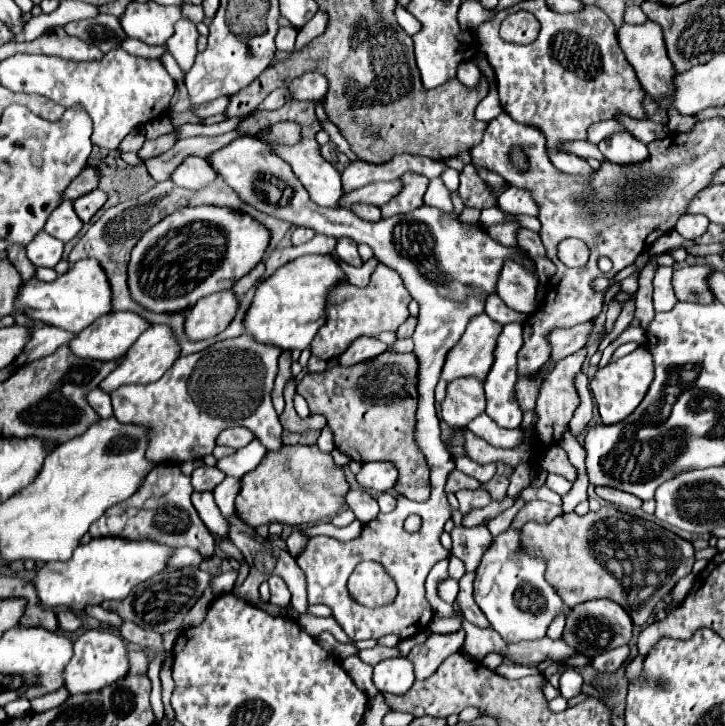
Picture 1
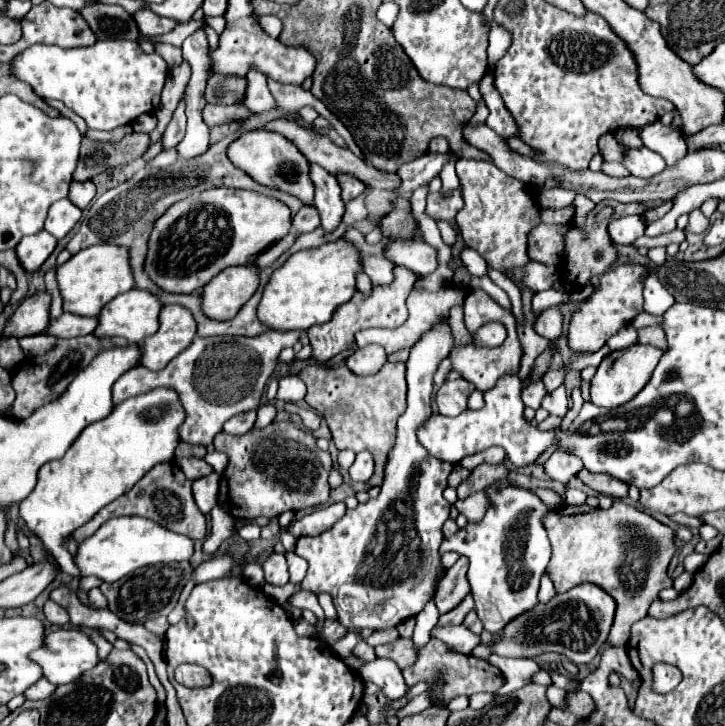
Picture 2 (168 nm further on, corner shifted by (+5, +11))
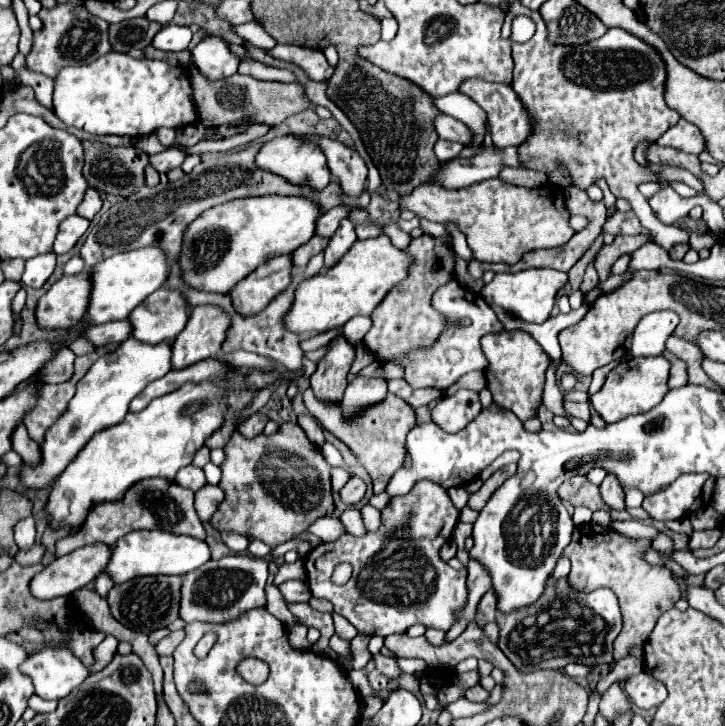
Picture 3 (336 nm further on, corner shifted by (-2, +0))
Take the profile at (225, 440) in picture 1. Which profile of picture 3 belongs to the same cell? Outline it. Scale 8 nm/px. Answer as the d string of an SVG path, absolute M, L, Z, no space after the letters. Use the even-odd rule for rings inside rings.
M257 412L247 422L243 422L243 426L239 426L239 432L243 436L247 436L247 438L255 438L255 436L259 436L263 432L263 428L265 428L267 422L269 422L269 416Z

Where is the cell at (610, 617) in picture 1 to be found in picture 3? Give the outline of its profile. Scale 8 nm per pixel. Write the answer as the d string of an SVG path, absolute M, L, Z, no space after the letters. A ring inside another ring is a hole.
M549 576L545 590L535 604L507 614L499 612L497 626L497 644L503 654L515 664L515 668L531 672L539 668L561 670L569 662L585 666L611 664L613 642L619 636L623 622L617 598L609 588L601 588L595 592L579 592L569 588L567 578L555 580L553 576Z

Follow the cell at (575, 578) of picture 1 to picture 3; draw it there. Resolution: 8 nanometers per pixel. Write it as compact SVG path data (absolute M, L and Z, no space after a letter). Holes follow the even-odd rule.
M585 524L581 528L575 528L573 532L573 540L571 544L565 548L565 556L571 560L571 572L569 572L569 584L577 590L597 590L597 588L609 588L615 592L615 596L619 598L619 606L621 606L621 614L623 614L623 630L615 640L615 660L621 660L625 656L629 656L629 648L641 642L647 642L649 634L653 632L659 616L667 610L671 610L675 606L675 602L681 598L681 586L677 582L677 578L673 576L673 572L669 568L657 568L657 566L649 566L643 558L641 552L649 546L649 540L645 538L627 538L623 534L613 532L611 528L599 526L599 524Z

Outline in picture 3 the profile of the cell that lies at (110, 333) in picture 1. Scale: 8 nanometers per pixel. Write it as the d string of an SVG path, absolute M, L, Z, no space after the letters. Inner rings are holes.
M159 288L155 296L149 296L131 312L133 336L147 344L159 344L161 340L175 340L189 320L189 302L175 288Z

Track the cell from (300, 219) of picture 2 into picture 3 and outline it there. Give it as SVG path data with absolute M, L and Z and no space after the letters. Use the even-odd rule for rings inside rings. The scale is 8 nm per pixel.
M335 206L329 212L325 212L319 220L317 220L317 234L321 236L333 236L333 232L339 228L339 222L343 218L349 216L349 212L353 210L353 206Z

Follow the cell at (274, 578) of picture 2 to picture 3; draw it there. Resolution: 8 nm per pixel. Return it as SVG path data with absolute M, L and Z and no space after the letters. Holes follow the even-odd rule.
M307 580L283 582L279 586L279 590L287 602L309 602L309 598L311 598L311 590L309 590Z

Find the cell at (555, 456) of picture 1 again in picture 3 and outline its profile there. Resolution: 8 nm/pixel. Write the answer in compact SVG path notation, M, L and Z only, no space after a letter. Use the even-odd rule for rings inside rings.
M607 474L603 484L601 484L601 496L605 500L607 506L615 508L615 510L625 510L625 502L623 502L623 490L619 480L613 474Z

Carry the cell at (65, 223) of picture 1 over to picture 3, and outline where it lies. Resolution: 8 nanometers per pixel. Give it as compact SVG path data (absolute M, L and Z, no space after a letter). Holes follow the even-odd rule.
M77 214L69 216L69 218L63 222L63 226L59 226L59 234L57 234L57 238L55 238L53 252L55 252L55 254L65 254L65 252L69 252L69 250L77 244L77 240L87 232L87 228L89 228L89 220L77 216Z

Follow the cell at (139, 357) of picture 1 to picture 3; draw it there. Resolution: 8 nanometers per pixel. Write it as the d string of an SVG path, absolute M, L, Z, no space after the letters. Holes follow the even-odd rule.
M213 304L195 306L185 330L173 340L173 368L217 358L231 328L231 316Z

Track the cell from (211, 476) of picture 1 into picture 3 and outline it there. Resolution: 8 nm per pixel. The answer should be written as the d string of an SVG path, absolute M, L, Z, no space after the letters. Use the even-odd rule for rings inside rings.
M193 464L181 468L181 470L177 472L177 476L175 476L175 482L177 482L179 486L185 486L185 488L193 490L193 492L197 492L199 488L203 488L203 486L207 484L203 470L201 470L201 468L195 468Z

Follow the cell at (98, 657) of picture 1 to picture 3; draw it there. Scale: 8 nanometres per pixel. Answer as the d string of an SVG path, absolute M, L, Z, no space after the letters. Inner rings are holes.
M45 646L27 656L19 666L21 674L29 676L35 694L45 700L61 700L73 692L87 676L89 670L69 648Z

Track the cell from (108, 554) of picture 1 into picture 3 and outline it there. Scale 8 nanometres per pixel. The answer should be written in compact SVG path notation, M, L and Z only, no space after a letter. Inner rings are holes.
M139 530L139 532L129 532L127 536L119 538L119 542L115 542L113 556L105 572L113 576L115 584L123 584L135 576L157 576L157 574L181 576L203 566L209 558L211 558L211 550L203 540L191 536L177 536L165 530Z

